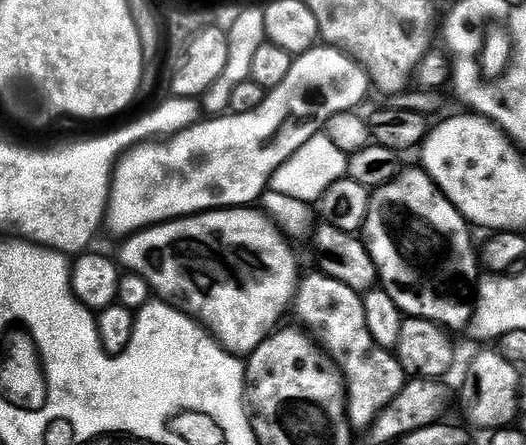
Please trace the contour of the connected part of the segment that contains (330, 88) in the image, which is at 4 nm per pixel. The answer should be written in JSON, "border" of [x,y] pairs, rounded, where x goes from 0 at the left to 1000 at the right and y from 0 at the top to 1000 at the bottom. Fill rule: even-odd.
{"border":[[[601,103],[587,110],[586,117],[574,117],[570,126],[555,133],[553,155],[549,157],[549,169],[542,173],[542,184],[534,184],[534,193],[513,200],[504,229],[496,229],[496,238],[489,238],[489,247],[481,247],[473,256],[451,256],[449,261],[426,256],[407,265],[386,265],[363,288],[356,288],[354,294],[327,308],[319,319],[279,319],[270,328],[251,333],[226,364],[215,398],[211,456],[207,461],[207,512],[211,503],[213,517],[226,528],[226,535],[240,535],[255,524],[272,519],[274,512],[285,512],[298,503],[314,503],[321,494],[338,494],[352,485],[376,485],[380,476],[405,476],[426,467],[458,467],[483,461],[487,456],[483,449],[500,429],[504,434],[510,429],[519,391],[542,362],[557,355],[557,346],[565,346],[565,337],[572,337],[572,328],[580,328],[580,319],[587,319],[587,310],[608,303],[635,261],[650,252],[677,249],[684,240],[681,234],[696,220],[698,204],[707,204],[707,198],[707,180],[690,144],[675,128],[650,117],[646,108]]]}

